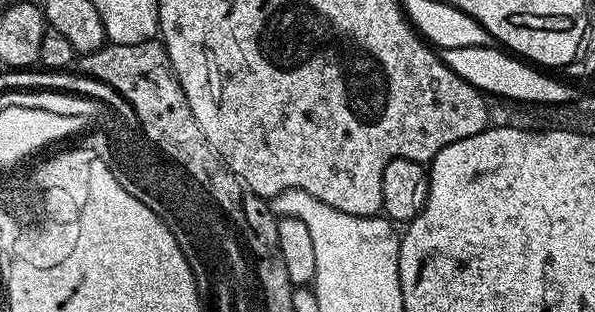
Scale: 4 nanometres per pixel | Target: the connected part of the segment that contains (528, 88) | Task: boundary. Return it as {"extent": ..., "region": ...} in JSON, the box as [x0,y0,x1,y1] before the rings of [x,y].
{"extent":[439,48,579,105],"region":[[[448,48],[439,49],[439,56],[452,71],[481,93],[500,96],[507,101],[528,102],[532,104],[566,105],[579,99],[578,90],[573,83],[560,81],[538,69],[535,65],[500,49],[492,48]]]}

